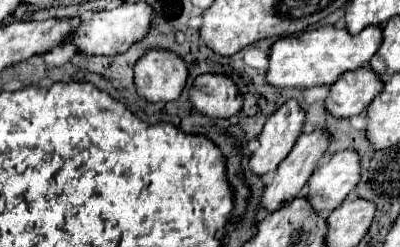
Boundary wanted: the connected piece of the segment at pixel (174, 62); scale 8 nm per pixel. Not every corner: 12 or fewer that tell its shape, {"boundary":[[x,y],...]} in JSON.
{"boundary":[[165,49],[135,65],[137,93],[153,103],[177,101],[185,61]]}

